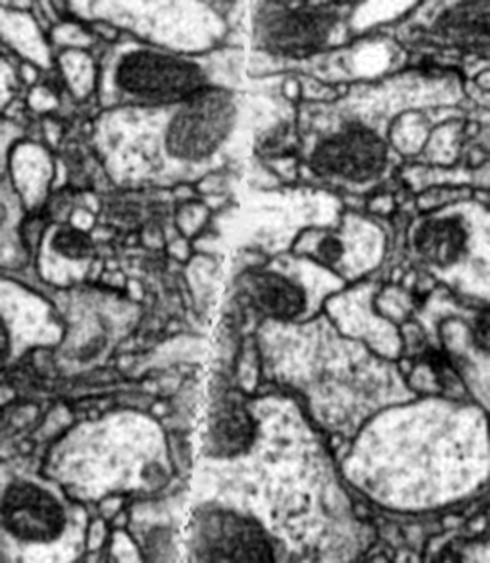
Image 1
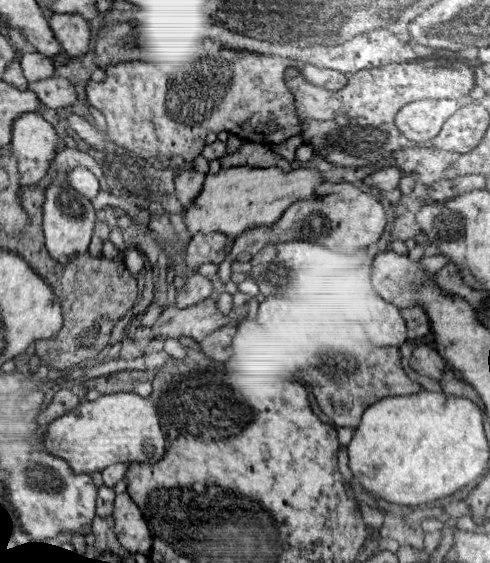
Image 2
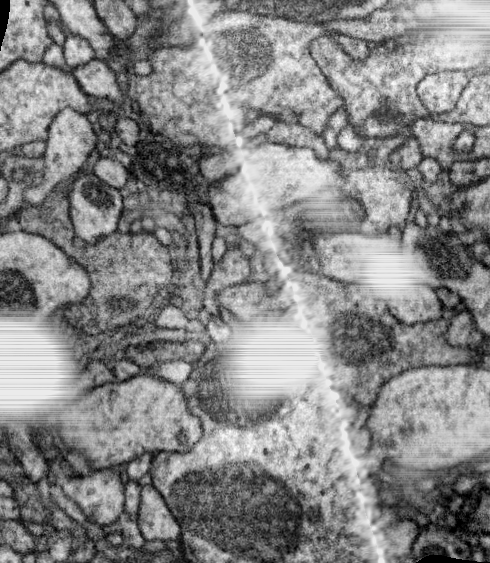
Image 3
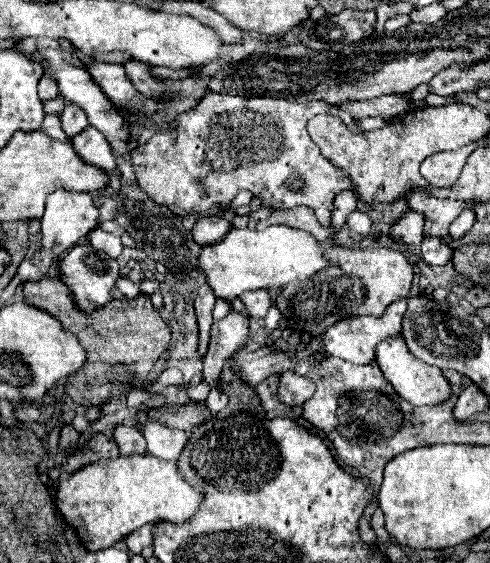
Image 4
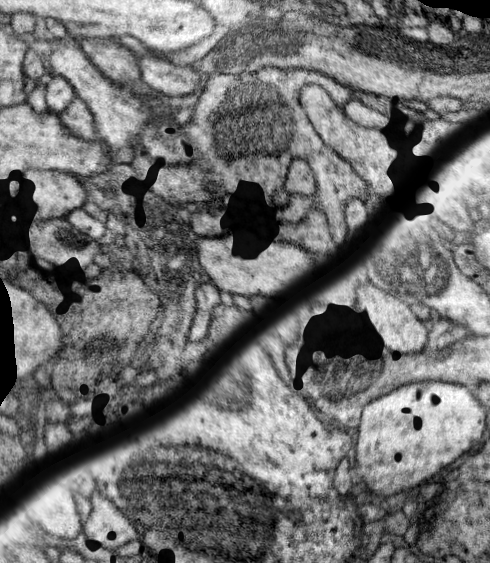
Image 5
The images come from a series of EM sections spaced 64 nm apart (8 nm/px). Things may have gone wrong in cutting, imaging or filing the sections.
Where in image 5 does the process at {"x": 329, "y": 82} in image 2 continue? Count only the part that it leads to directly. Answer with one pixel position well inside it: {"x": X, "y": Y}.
{"x": 244, "y": 135}

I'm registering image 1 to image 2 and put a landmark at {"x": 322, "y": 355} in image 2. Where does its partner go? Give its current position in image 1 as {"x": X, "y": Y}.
{"x": 317, "y": 370}

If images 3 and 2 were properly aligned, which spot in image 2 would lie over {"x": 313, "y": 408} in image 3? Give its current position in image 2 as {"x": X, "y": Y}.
{"x": 286, "y": 422}

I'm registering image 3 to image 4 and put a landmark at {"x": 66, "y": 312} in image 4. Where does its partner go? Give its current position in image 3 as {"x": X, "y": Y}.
{"x": 66, "y": 240}

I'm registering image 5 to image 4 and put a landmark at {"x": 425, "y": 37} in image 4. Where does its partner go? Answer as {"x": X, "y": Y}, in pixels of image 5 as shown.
{"x": 434, "y": 56}

